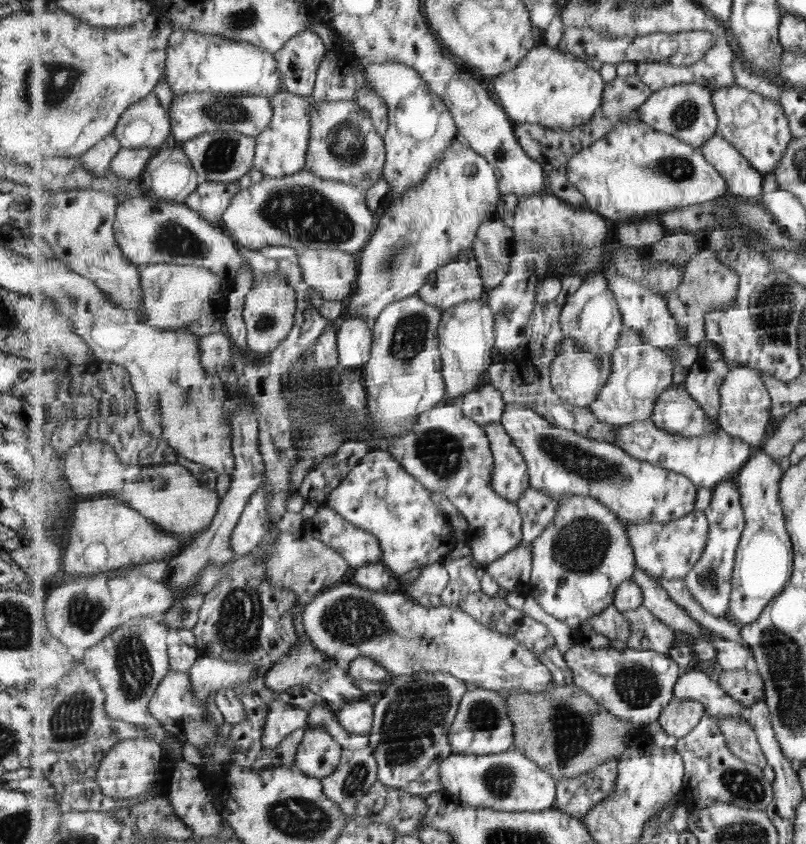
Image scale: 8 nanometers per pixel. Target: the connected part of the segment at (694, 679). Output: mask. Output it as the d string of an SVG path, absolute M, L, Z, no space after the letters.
M689 670L677 680L674 696L693 699L704 704L710 715L719 718L748 717L748 708L741 701L729 696L718 681L711 680L705 672Z

